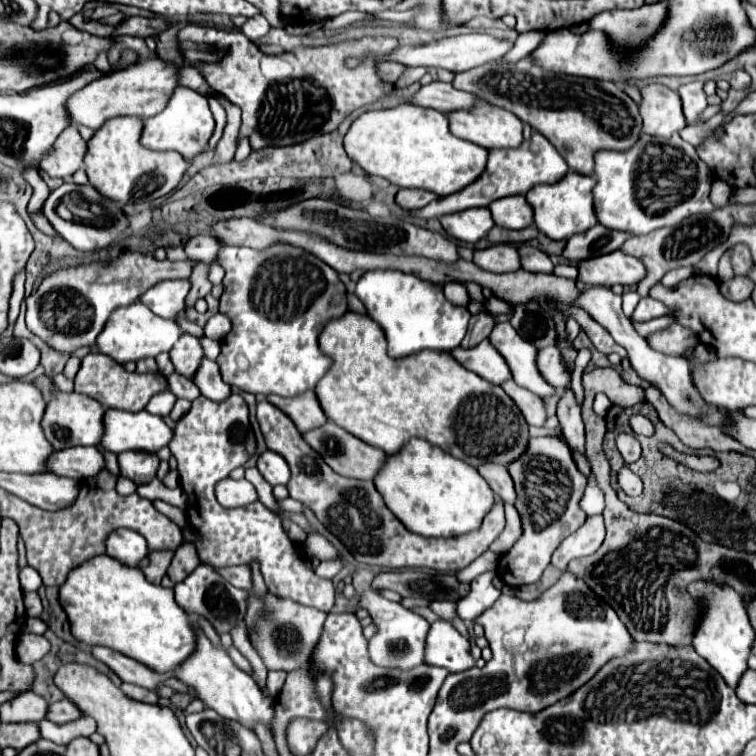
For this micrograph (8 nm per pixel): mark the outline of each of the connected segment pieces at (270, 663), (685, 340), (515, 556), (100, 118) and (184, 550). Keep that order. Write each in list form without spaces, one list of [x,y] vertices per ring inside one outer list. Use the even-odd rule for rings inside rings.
[[[231,566],[231,568],[221,568],[219,572],[233,586],[243,588],[249,596],[245,624],[251,634],[249,636],[251,644],[263,658],[267,670],[283,670],[283,672],[291,672],[299,668],[309,670],[313,666],[313,650],[317,648],[327,614],[311,606],[299,606],[293,600],[281,600],[271,592],[265,592],[263,598],[259,598],[253,590],[253,576],[249,566]]]
[[[673,324],[665,332],[657,332],[657,334],[649,336],[649,344],[651,344],[651,348],[655,348],[663,354],[683,356],[687,350],[691,350],[699,344],[699,338],[691,328],[685,328],[681,324]]]
[[[555,436],[531,438],[529,450],[519,460],[509,464],[509,474],[517,490],[515,508],[521,514],[523,536],[509,550],[509,554],[501,556],[501,578],[509,586],[523,586],[541,578],[543,570],[549,566],[553,550],[565,536],[573,534],[585,522],[587,514],[579,508],[579,498],[583,496],[587,478],[577,468],[571,448]],[[525,488],[529,496],[525,496]]]
[[[143,60],[123,70],[113,70],[103,74],[101,78],[93,80],[93,84],[83,86],[77,90],[65,104],[71,126],[87,126],[99,130],[107,120],[117,116],[137,116],[141,120],[159,114],[169,96],[177,86],[177,66],[163,62],[163,60]]]
[[[181,544],[181,546],[175,550],[175,556],[173,556],[173,562],[171,562],[169,570],[167,570],[167,576],[177,584],[177,582],[185,580],[199,562],[201,562],[201,560],[199,560],[199,556],[197,556],[195,546],[191,546],[191,544]]]

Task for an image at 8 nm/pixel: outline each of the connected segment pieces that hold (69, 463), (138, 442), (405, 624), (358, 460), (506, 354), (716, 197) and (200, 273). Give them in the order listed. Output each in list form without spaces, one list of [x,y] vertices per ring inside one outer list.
[[[65,448],[51,456],[49,468],[53,474],[85,480],[89,476],[97,476],[105,468],[105,456],[103,452],[93,448]]]
[[[107,410],[105,418],[105,434],[101,438],[101,446],[113,454],[125,450],[141,450],[141,452],[157,452],[163,446],[169,446],[173,440],[173,430],[165,424],[161,416],[141,412],[123,412],[123,410]]]
[[[377,592],[362,593],[357,608],[369,610],[373,622],[379,628],[379,632],[369,640],[369,656],[377,666],[413,668],[417,664],[423,664],[423,644],[425,644],[425,636],[429,630],[429,622],[425,618],[403,608],[399,602],[385,600]]]
[[[327,422],[325,426],[317,428],[317,430],[311,430],[307,434],[303,434],[307,444],[311,444],[311,448],[315,448],[323,460],[341,476],[347,476],[347,478],[357,478],[357,480],[373,480],[377,476],[377,472],[381,470],[383,462],[387,460],[387,454],[375,446],[369,446],[365,444],[363,440],[355,438],[353,434],[349,434],[347,430],[343,430],[341,426],[333,424],[333,422]]]
[[[509,322],[497,324],[489,338],[499,350],[499,354],[507,360],[513,372],[513,380],[519,386],[535,392],[541,398],[549,398],[555,394],[555,388],[551,388],[547,380],[543,380],[537,368],[537,348],[523,340]]]
[[[715,180],[715,182],[713,182],[713,188],[711,188],[711,202],[713,202],[717,208],[727,206],[731,194],[733,194],[733,188],[731,188],[731,186],[727,186],[727,184],[721,182],[721,180]]]
[[[199,262],[199,266],[193,268],[193,274],[191,274],[189,282],[191,282],[191,290],[187,294],[185,308],[193,308],[199,298],[205,298],[205,294],[211,292],[211,282],[207,280],[207,268],[205,268],[205,264]]]

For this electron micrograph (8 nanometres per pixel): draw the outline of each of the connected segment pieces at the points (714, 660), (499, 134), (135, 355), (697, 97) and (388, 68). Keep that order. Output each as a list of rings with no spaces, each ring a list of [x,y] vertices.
[[[707,582],[691,584],[689,592],[693,596],[701,598],[707,606],[703,612],[703,620],[695,632],[693,648],[697,650],[699,656],[703,656],[723,676],[727,686],[737,688],[743,672],[749,668],[747,660],[749,660],[749,652],[755,642],[755,630],[749,622],[745,602],[741,600],[741,596],[733,588],[715,586],[715,584],[707,584]]]
[[[485,102],[471,110],[451,112],[451,132],[485,148],[519,148],[523,144],[523,122],[509,110]]]
[[[135,302],[127,308],[117,308],[111,314],[103,332],[97,336],[97,348],[99,352],[111,356],[119,364],[139,362],[143,358],[155,358],[161,352],[169,352],[181,334],[183,330],[175,318],[169,318],[169,320],[159,318],[151,310],[147,310],[141,302]]]
[[[695,80],[695,82],[679,88],[679,96],[683,100],[683,112],[685,112],[685,118],[691,126],[703,124],[701,114],[707,108],[707,94],[703,92],[703,84],[705,82]]]
[[[381,62],[379,64],[379,76],[383,80],[389,80],[389,82],[395,82],[403,74],[403,70],[405,70],[405,66],[395,64],[395,62]]]

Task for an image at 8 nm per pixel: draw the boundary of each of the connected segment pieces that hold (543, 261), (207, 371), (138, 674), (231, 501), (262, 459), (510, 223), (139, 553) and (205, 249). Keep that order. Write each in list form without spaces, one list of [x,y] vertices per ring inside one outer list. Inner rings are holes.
[[[523,244],[519,246],[519,254],[521,254],[521,264],[525,270],[531,270],[531,272],[553,272],[555,264],[551,262],[549,254],[529,246],[529,244]]]
[[[203,358],[193,382],[199,386],[201,394],[213,402],[223,402],[227,400],[227,396],[231,396],[231,386],[223,382],[219,374],[219,366],[213,360]]]
[[[93,646],[93,656],[107,664],[123,682],[131,682],[149,690],[155,690],[163,680],[171,678],[173,674],[157,674],[151,668],[143,666],[141,662],[135,662],[133,658],[127,658],[125,654],[119,654],[105,646]]]
[[[225,478],[215,486],[215,494],[221,506],[225,508],[237,508],[237,506],[247,506],[257,502],[257,490],[251,482],[243,480],[233,480],[233,478]]]
[[[267,450],[265,454],[259,456],[257,460],[257,468],[259,472],[263,474],[263,478],[271,484],[271,486],[287,486],[289,478],[291,478],[291,472],[289,472],[289,466],[287,462],[283,460],[283,456]]]
[[[509,196],[489,204],[493,220],[501,228],[521,230],[533,224],[533,208],[527,204],[525,196]]]
[[[127,528],[113,532],[107,538],[107,554],[115,560],[123,562],[125,566],[137,568],[143,558],[147,558],[147,542],[137,532],[131,532]]]
[[[201,234],[197,236],[195,240],[191,238],[187,244],[185,244],[185,252],[189,258],[195,258],[195,260],[201,260],[201,262],[215,262],[217,254],[219,254],[219,248],[223,244],[219,244],[219,240],[213,240],[211,234]]]

